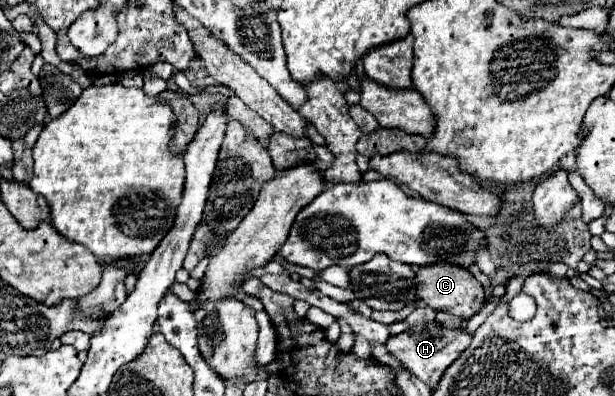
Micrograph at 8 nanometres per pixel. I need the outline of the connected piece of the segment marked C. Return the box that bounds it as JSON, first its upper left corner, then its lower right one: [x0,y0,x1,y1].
[413,263,485,319]

